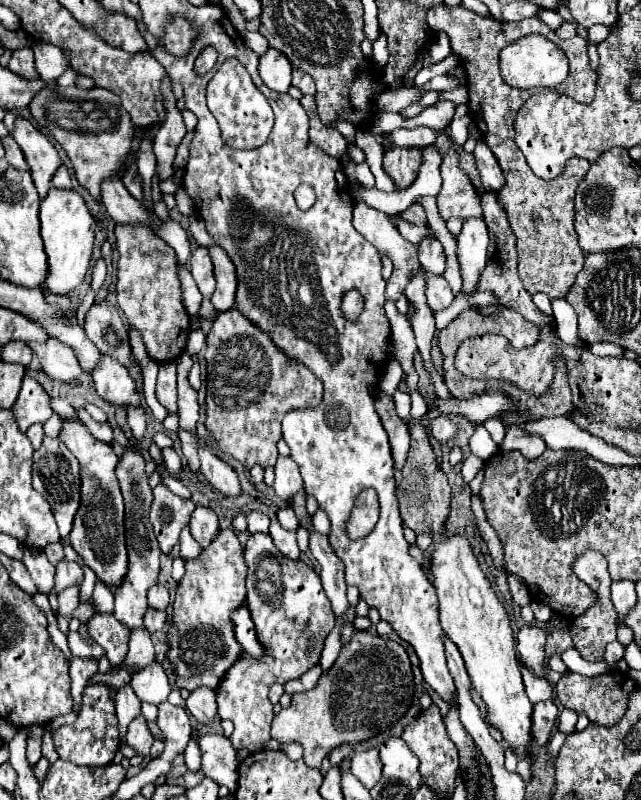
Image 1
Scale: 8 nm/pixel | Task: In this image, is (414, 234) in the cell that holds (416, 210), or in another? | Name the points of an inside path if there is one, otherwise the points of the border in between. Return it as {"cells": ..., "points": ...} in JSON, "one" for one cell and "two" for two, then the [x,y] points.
{"cells":"two","points":[[402,215],[402,217],[405,220],[407,220],[407,222],[410,222],[415,226],[423,227],[428,225]]}

